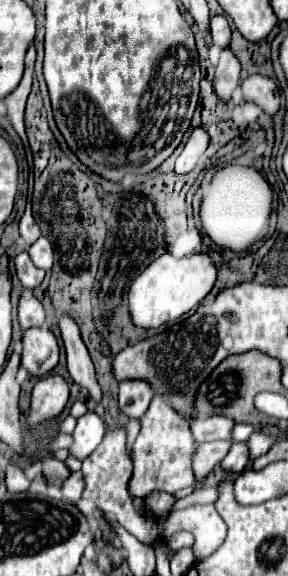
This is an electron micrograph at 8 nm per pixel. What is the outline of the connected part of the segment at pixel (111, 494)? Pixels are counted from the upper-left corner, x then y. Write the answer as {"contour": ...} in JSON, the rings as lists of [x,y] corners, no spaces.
{"contour":[[[116,429],[116,431],[110,431],[104,435],[102,443],[94,449],[94,453],[82,461],[82,475],[84,475],[86,487],[84,487],[82,498],[76,506],[89,520],[99,520],[97,511],[100,507],[108,517],[116,517],[118,523],[128,533],[132,533],[140,543],[144,543],[144,545],[154,543],[154,539],[158,537],[158,523],[150,521],[148,517],[138,515],[132,507],[132,499],[128,493],[128,481],[132,475],[132,461],[126,453],[126,431],[124,429]]]}

